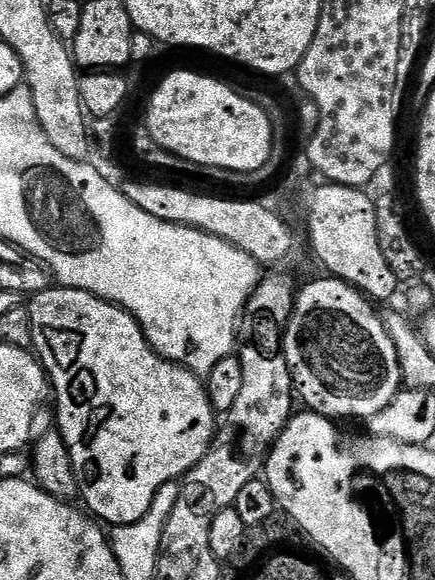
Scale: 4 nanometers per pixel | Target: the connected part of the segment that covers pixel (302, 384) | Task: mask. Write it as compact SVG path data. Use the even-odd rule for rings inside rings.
M334 278L326 279L327 280L315 280L312 284L307 284L304 288L302 285L302 287L298 289L295 297L295 310L290 313L285 325L283 352L289 362L291 382L298 399L302 401L302 403L304 400L304 402L307 403L304 405L306 405L310 411L319 412L322 416L330 416L332 418L340 418L339 416L360 416L360 418L366 418L377 414L381 410L385 410L385 406L389 406L389 402L393 402L393 398L401 391L403 375L401 374L401 366L397 358L397 346L393 346L393 338L383 324L382 315L380 315L378 311L375 313L376 305L372 303L368 297L364 296L358 288L354 288L351 284L346 284L343 280L336 280Z

